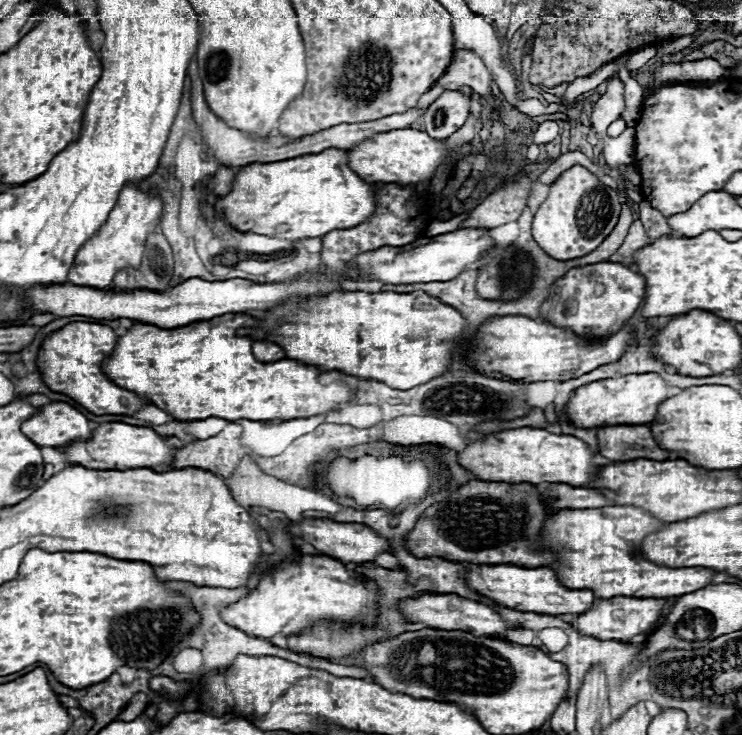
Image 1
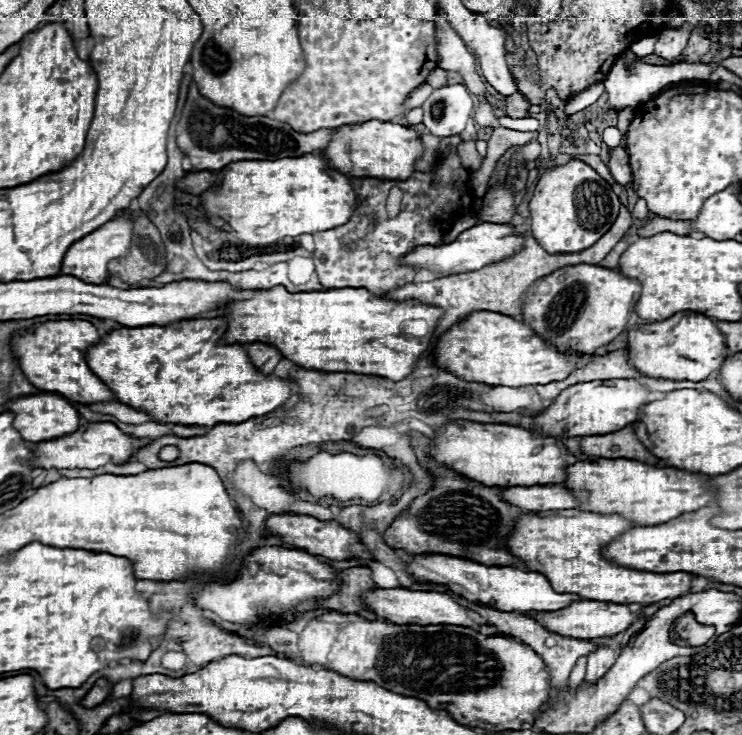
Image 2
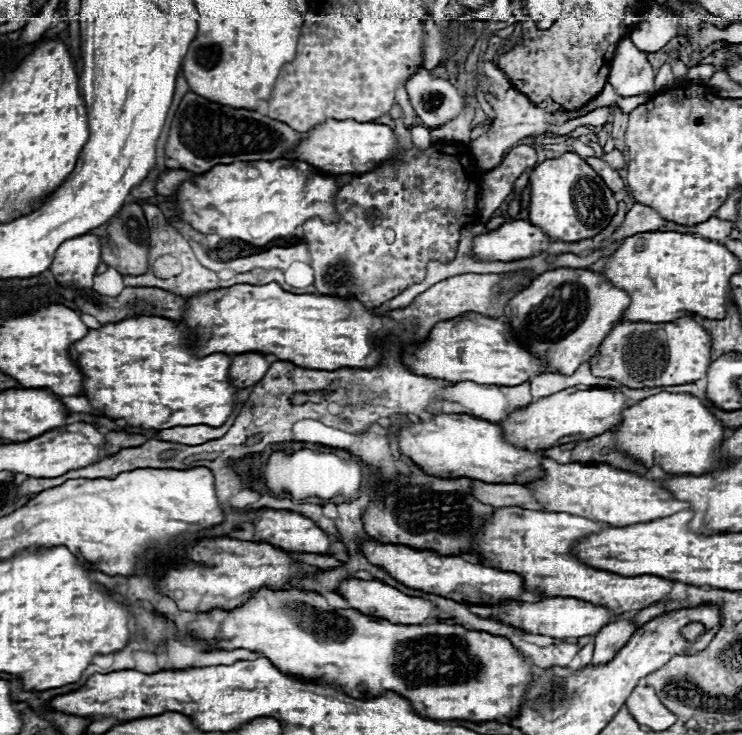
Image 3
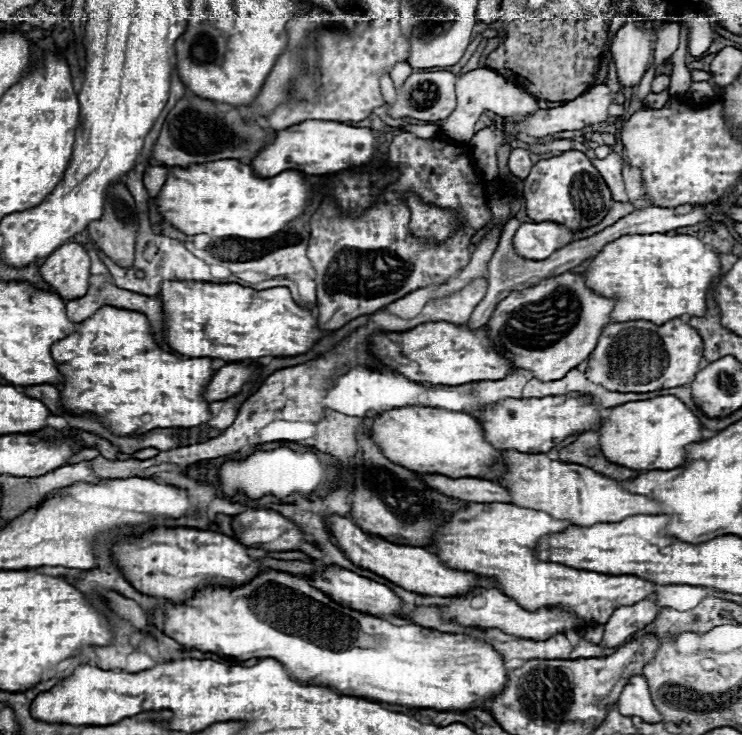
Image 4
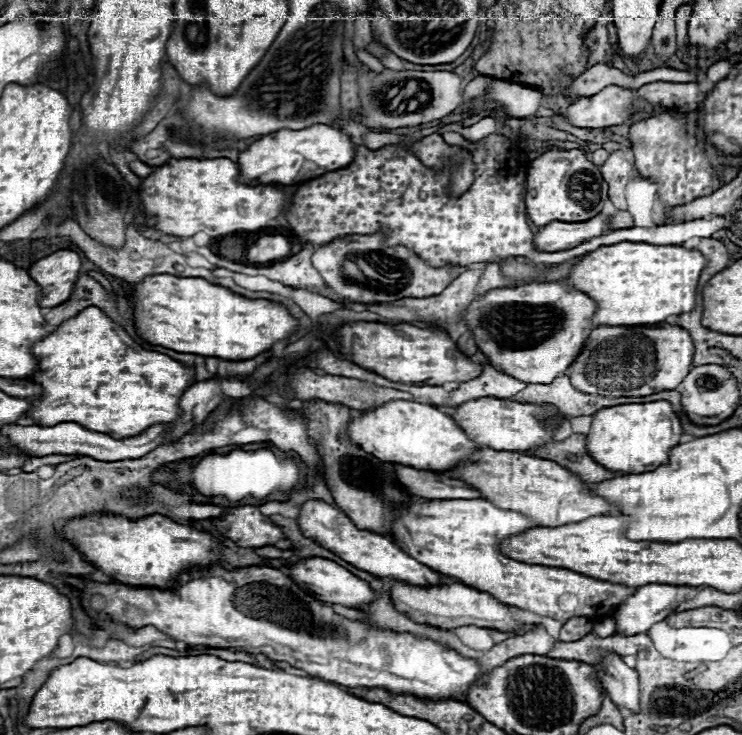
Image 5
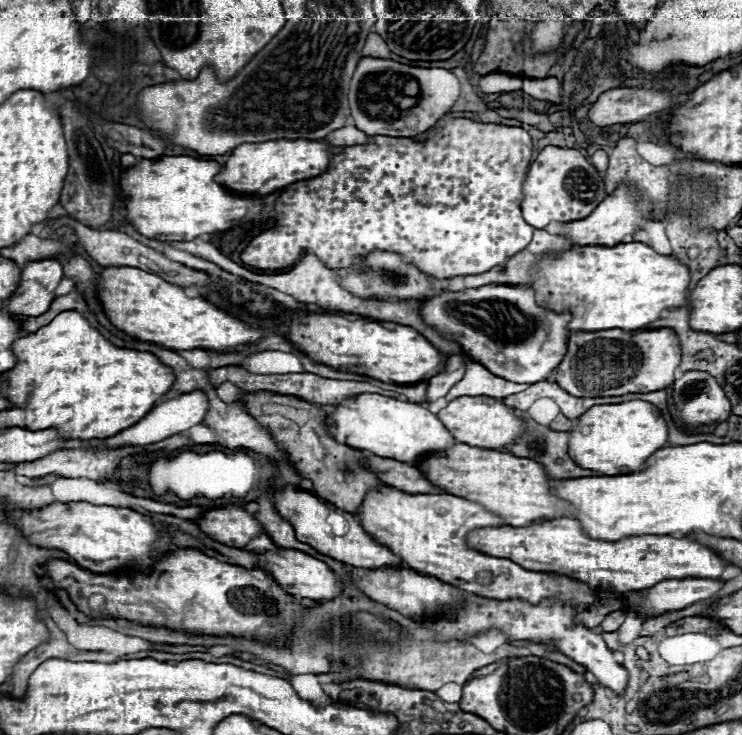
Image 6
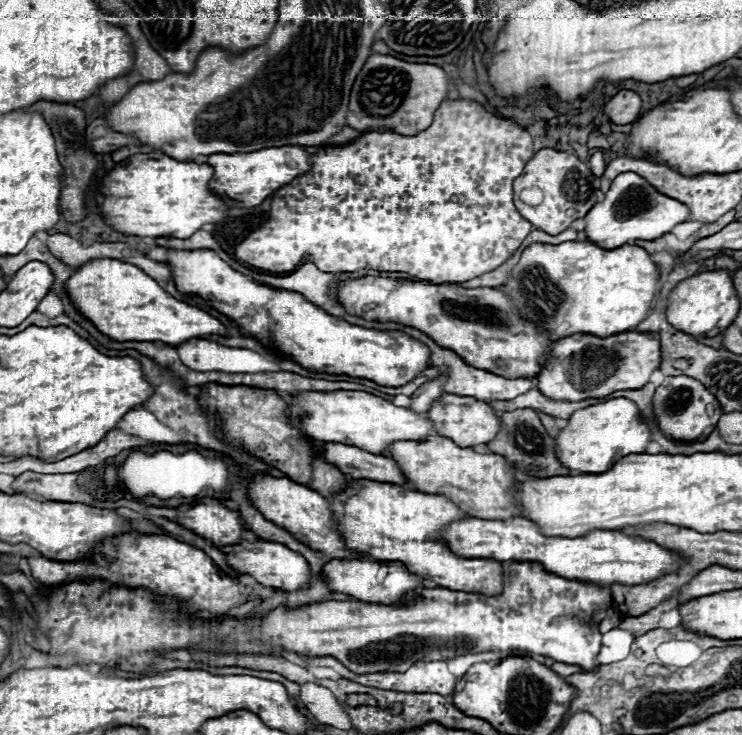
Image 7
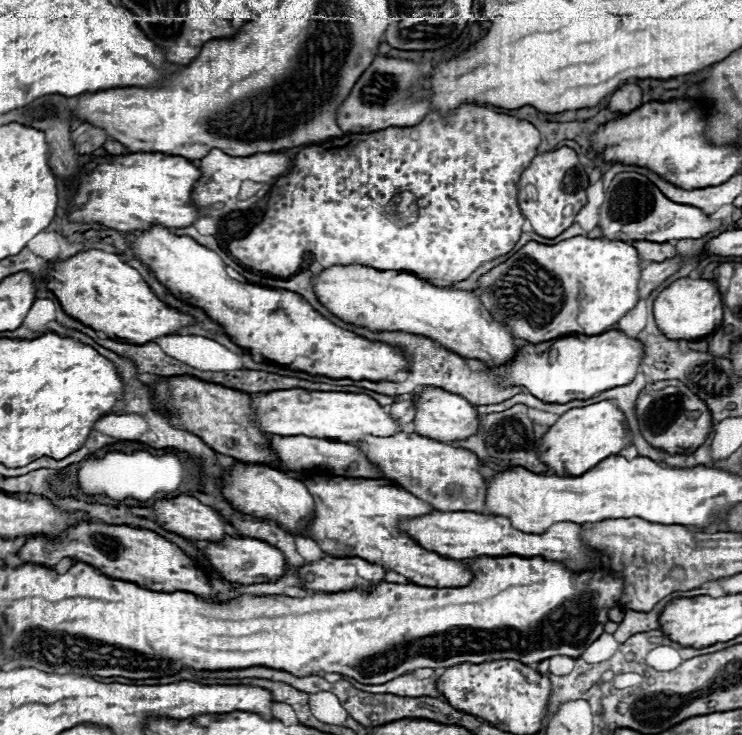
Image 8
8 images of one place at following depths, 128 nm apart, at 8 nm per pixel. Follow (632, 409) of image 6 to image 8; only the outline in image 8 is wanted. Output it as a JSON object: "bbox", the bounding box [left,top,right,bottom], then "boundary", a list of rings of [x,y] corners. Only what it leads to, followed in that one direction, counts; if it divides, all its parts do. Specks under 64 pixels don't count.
{"bbox":[538,400,630,476],"boundary":[[[602,400],[584,408],[572,408],[564,412],[556,424],[540,438],[538,458],[548,466],[554,476],[580,476],[608,456],[618,454],[624,446],[630,446],[630,438],[624,428],[624,414],[614,402]]]}

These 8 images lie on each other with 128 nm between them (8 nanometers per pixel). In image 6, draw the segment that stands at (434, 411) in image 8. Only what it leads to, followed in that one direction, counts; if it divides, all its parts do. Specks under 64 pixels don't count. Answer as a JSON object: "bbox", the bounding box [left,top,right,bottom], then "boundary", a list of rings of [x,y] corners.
{"bbox":[438,396,524,448],"boundary":[[[460,396],[448,402],[446,408],[438,412],[440,422],[446,426],[446,430],[456,438],[456,442],[470,444],[476,448],[504,448],[520,430],[524,430],[524,422],[520,422],[518,416],[512,414],[504,402],[498,402],[488,396]]]}

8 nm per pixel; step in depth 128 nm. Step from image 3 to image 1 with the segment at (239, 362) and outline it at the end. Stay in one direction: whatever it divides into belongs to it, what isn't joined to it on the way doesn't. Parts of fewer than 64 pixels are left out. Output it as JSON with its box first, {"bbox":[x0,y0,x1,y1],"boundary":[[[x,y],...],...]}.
{"bbox":[252,340,286,362],"boundary":[[[268,340],[254,342],[254,344],[252,344],[252,352],[254,352],[254,356],[256,356],[260,362],[276,362],[276,360],[284,360],[284,358],[286,358],[284,348],[280,348],[280,346],[274,344],[274,342],[268,342]]]}

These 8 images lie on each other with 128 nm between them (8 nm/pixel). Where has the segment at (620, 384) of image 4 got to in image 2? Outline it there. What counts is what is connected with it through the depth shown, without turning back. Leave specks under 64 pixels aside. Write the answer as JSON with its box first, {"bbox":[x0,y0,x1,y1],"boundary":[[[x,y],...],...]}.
{"bbox":[626,312,726,382],"boundary":[[[678,312],[664,322],[632,326],[626,344],[628,364],[648,378],[700,382],[716,372],[726,358],[726,344],[718,326],[698,312]]]}

